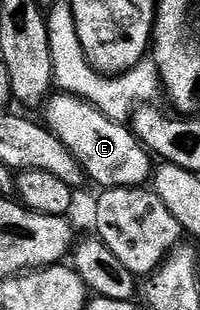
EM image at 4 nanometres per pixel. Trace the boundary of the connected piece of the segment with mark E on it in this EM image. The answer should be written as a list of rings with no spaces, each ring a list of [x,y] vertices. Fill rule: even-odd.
[[[62,91],[47,98],[46,109],[47,128],[53,135],[57,135],[57,139],[61,139],[61,143],[65,143],[65,147],[69,147],[69,151],[73,151],[84,174],[90,180],[92,177],[99,187],[130,189],[146,186],[152,180],[152,154],[143,148],[126,124],[109,119],[89,102]]]

